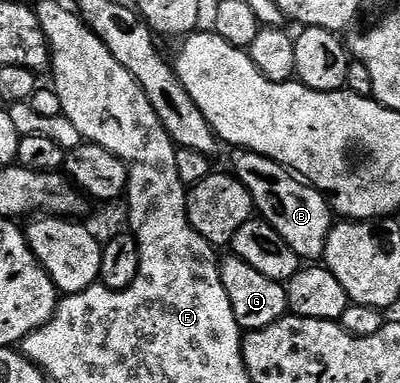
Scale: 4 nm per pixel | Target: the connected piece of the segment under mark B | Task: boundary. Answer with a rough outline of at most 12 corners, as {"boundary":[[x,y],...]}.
{"boundary":[[243,149],[231,174],[301,261],[323,260],[324,192]]}

